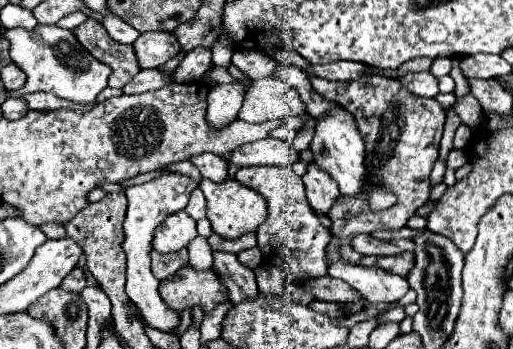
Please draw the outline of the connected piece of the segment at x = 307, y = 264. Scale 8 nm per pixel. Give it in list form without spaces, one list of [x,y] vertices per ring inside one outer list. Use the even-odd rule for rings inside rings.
[[[249,166],[239,168],[235,180],[247,188],[257,190],[267,202],[269,216],[257,228],[257,246],[263,254],[263,262],[269,266],[279,266],[285,274],[293,274],[299,278],[325,276],[327,274],[325,248],[331,242],[331,234],[313,214],[303,192],[301,178],[291,168],[283,166]]]

